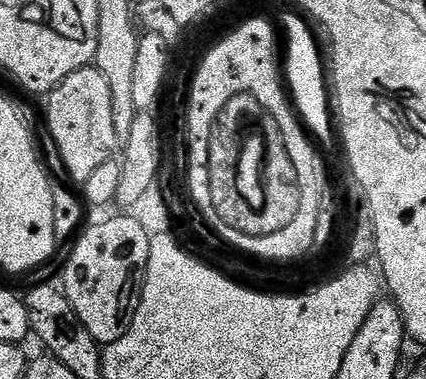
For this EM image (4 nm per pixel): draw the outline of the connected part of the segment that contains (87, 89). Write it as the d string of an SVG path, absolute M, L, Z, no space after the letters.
M93 66L81 68L76 70L76 74L68 74L68 78L49 93L48 100L46 124L58 147L58 156L67 174L78 182L84 182L95 170L104 166L104 162L111 160L120 148L120 141L116 138L116 121L112 119L108 78L104 78L104 74Z

